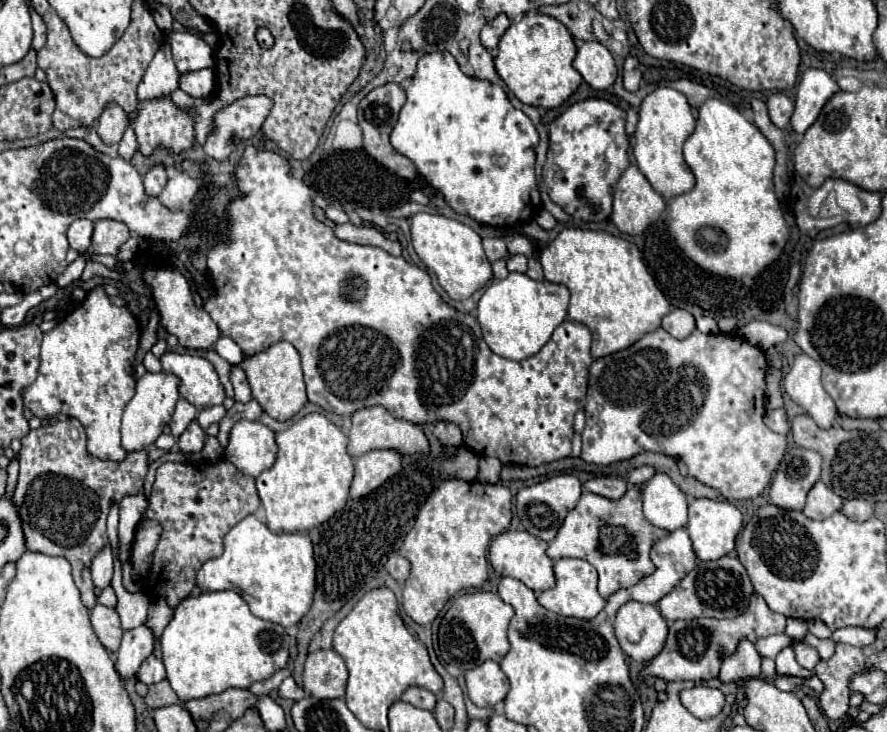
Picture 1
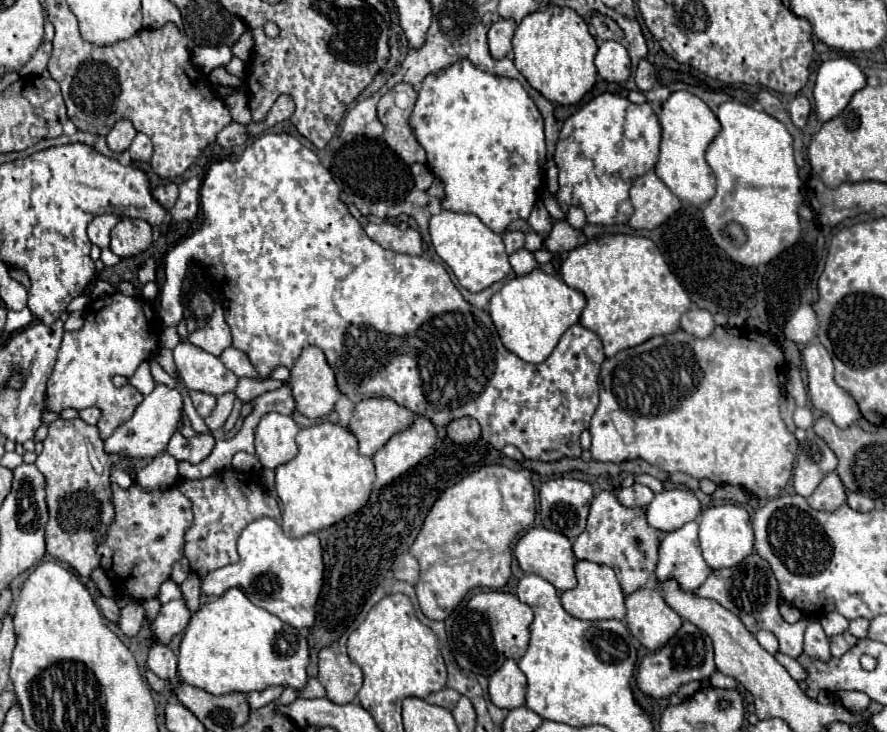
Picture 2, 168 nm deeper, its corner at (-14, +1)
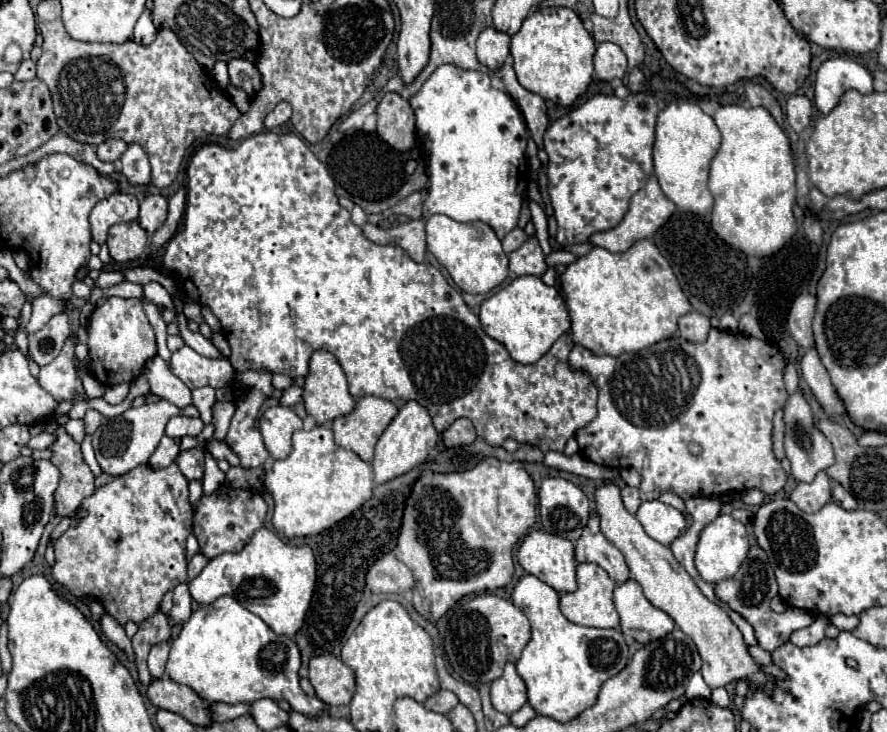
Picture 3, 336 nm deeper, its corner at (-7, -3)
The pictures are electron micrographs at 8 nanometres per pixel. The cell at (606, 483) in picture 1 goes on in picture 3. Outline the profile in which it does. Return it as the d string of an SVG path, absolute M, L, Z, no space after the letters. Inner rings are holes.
M623 485L621 489L621 499L623 499L623 505L629 513L637 513L639 505L641 505L641 493L637 487L629 487L629 485Z

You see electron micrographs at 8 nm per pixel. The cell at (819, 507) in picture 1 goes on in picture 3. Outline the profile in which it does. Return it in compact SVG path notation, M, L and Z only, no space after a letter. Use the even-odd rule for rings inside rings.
M819 471L811 483L797 483L789 497L801 511L817 513L831 501L831 481L825 471Z

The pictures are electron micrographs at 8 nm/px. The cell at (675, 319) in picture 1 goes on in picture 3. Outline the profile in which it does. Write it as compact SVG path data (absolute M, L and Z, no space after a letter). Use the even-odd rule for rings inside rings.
M691 311L679 319L679 335L685 337L687 341L703 343L709 335L709 329L711 329L709 319L697 311Z

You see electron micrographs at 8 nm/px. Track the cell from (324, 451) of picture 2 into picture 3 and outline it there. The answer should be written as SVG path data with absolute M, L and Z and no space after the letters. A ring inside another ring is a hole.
M315 424L311 431L293 433L293 451L287 459L267 465L265 487L275 501L275 531L287 539L299 539L317 535L359 509L373 491L373 469L353 451L335 445L331 429Z

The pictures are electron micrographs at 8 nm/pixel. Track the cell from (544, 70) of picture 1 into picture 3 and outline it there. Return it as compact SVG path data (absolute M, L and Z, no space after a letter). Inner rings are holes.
M565 7L537 9L523 21L519 33L511 37L513 69L519 83L543 99L563 107L573 105L573 101L589 87L593 75L593 55L593 37L585 31L577 13Z

